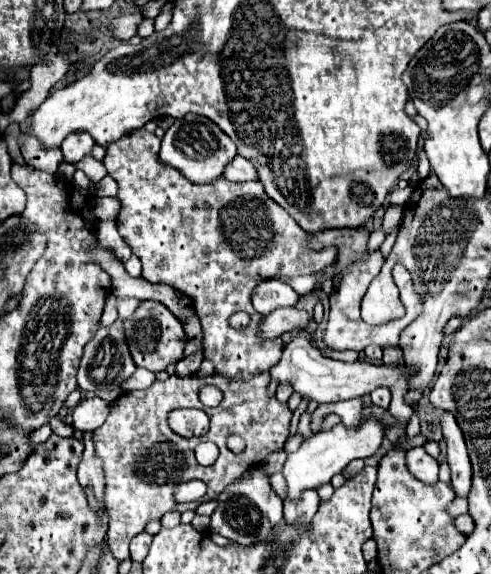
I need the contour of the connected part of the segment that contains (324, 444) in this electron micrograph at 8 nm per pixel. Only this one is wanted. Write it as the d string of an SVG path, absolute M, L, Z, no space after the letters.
M367 418L355 428L347 428L343 424L337 424L331 430L325 430L325 432L319 432L319 434L307 438L297 452L287 454L287 462L283 466L283 476L289 486L287 498L299 498L303 490L309 490L309 488L315 490L317 486L327 484L331 480L331 476L341 474L343 468L351 460L373 456L379 450L381 442L387 434L387 428L389 428L389 424L375 420L375 418Z

